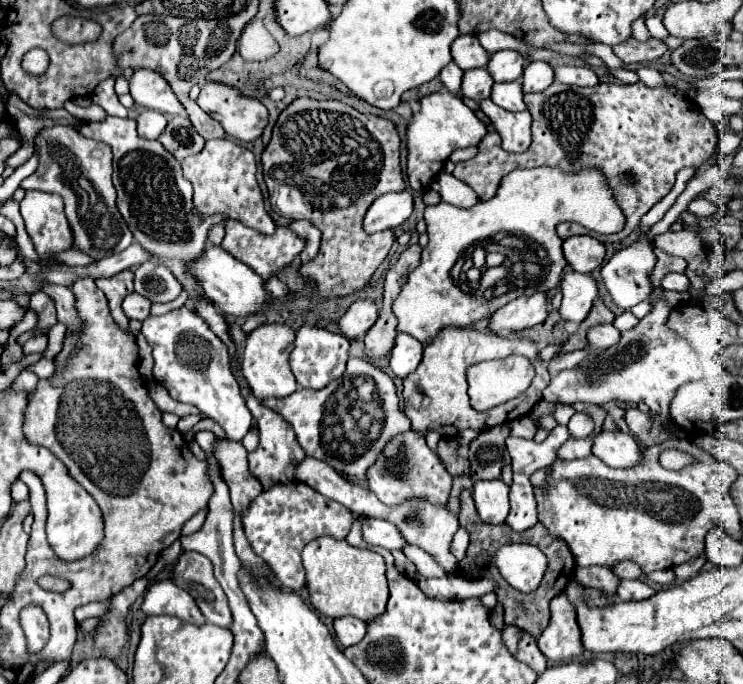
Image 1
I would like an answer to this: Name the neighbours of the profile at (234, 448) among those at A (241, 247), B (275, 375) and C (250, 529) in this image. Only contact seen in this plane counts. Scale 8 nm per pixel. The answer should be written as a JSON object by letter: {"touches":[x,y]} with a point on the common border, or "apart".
{"A":"apart","B":"apart","C":{"touches":[251,502]}}

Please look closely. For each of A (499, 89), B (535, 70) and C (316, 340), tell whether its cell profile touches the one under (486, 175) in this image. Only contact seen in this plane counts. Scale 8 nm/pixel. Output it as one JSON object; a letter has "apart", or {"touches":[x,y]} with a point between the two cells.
{"A":{"touches":[525,102]},"B":{"touches":[540,90]},"C":"apart"}

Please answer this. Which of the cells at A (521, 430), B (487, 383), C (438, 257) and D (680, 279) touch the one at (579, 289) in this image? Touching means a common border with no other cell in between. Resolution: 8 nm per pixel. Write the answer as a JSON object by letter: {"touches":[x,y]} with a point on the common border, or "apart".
{"A":"apart","B":"apart","C":{"touches":[562,276]},"D":"apart"}

